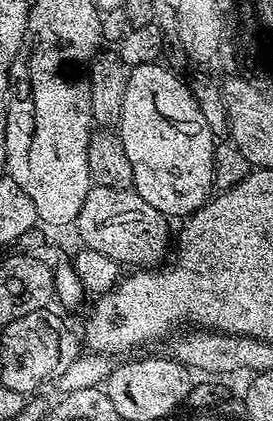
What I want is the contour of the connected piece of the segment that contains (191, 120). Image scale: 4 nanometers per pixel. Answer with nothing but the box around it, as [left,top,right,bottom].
[117,62,217,217]

